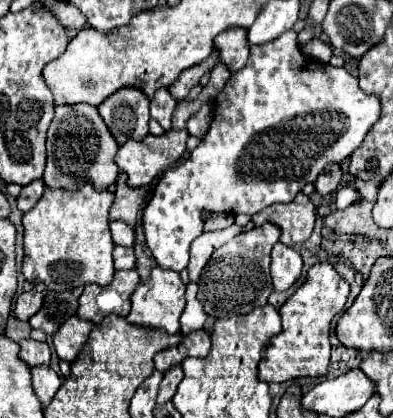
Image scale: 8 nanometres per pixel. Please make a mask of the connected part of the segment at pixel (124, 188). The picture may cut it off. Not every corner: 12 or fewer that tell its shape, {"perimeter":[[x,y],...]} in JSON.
{"perimeter":[[118,172],[110,220],[134,226],[148,188],[130,188]]}

